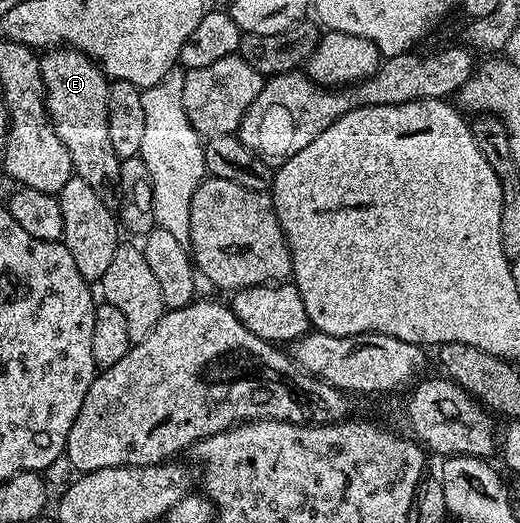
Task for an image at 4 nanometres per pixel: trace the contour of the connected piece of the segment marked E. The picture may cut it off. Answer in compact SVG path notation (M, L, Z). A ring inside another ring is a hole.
M50 48L41 55L40 76L46 113L50 115L56 136L64 140L68 156L72 156L75 175L84 184L92 184L100 195L117 191L122 163L116 156L116 148L112 148L112 140L108 140L106 97L110 82L102 67L82 50Z

